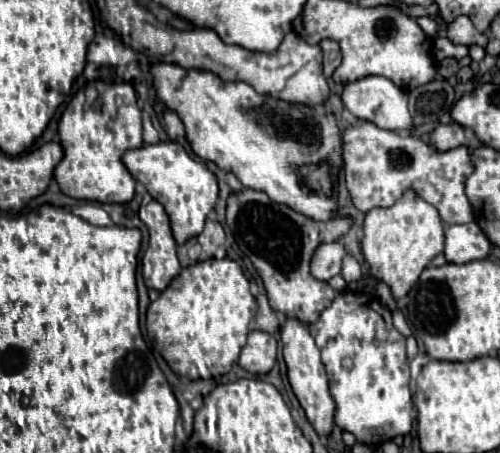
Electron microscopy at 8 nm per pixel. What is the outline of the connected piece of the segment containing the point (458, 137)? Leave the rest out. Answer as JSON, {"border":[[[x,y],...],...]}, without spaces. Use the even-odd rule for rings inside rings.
{"border":[[[450,123],[450,125],[438,125],[432,131],[432,143],[438,151],[450,151],[456,149],[460,145],[464,145],[466,135],[464,135],[464,127],[458,123]]]}

